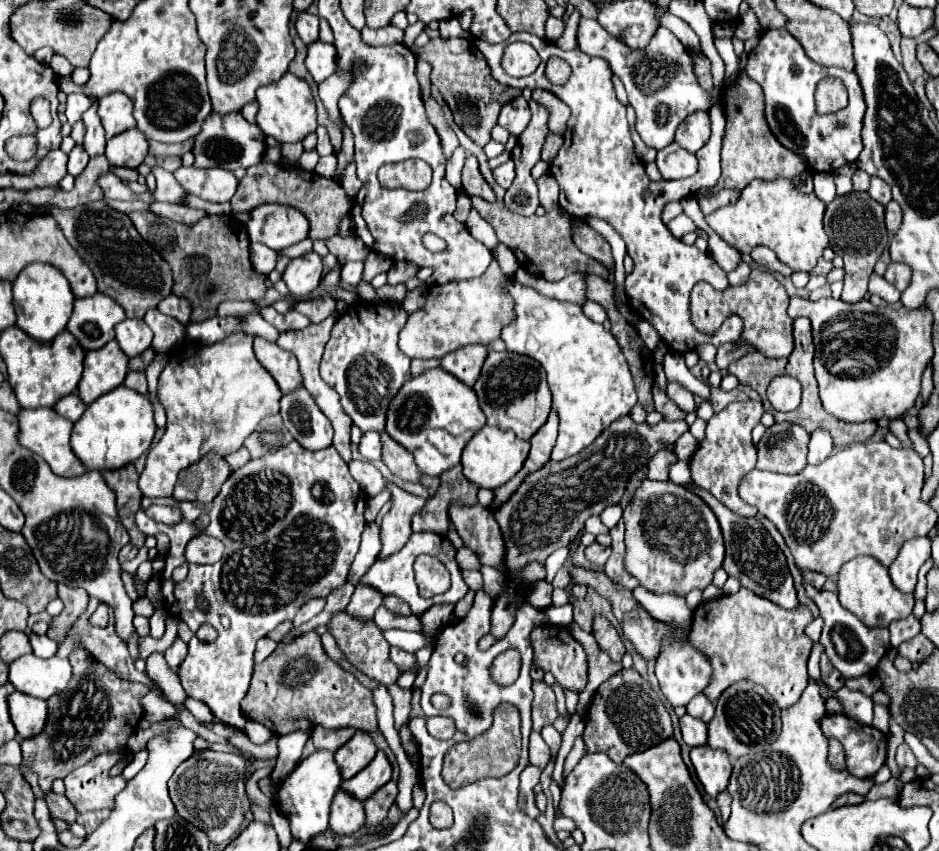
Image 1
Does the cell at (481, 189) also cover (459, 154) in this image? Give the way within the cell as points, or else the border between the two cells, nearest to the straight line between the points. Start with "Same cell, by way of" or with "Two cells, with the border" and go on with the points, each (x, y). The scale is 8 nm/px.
Two cells, with the border (461, 191), (462, 169), (464, 168), (464, 165), (466, 163), (467, 154)

